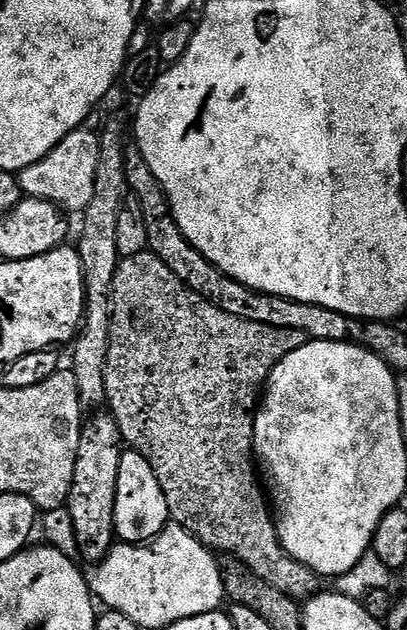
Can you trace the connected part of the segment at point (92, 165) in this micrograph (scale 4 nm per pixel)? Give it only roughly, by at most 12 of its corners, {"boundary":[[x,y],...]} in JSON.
{"boundary":[[83,127],[17,174],[26,197],[81,214],[101,143]]}

